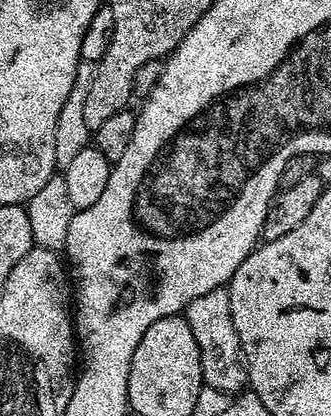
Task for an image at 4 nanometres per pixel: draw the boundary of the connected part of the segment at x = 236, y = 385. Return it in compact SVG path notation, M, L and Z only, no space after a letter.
M220 288L213 292L205 292L205 296L197 296L187 305L185 317L189 328L193 328L193 340L197 340L197 348L201 352L201 372L203 384L208 391L216 390L219 394L238 395L248 389L247 364L243 361L241 340L237 336L237 328L233 328L233 312L229 308L229 292Z

